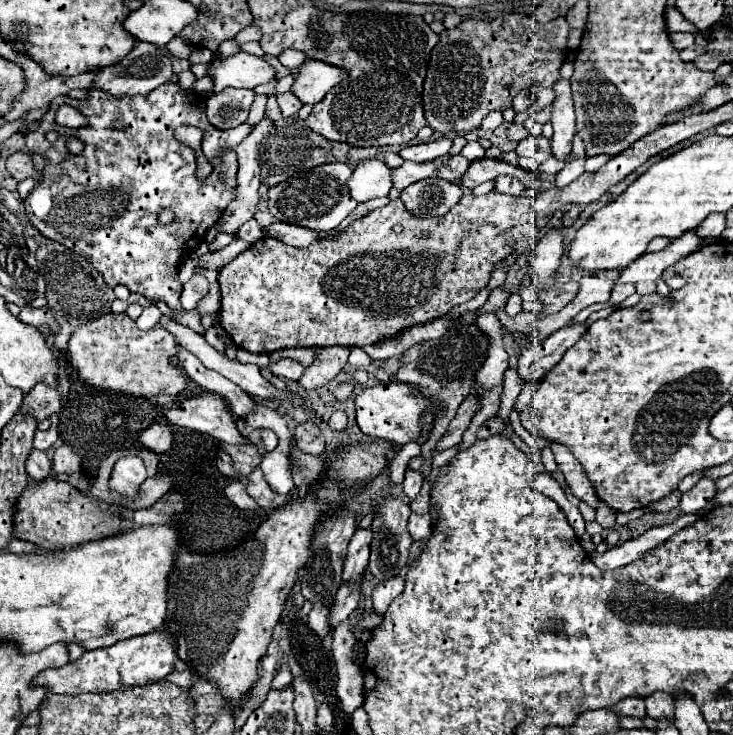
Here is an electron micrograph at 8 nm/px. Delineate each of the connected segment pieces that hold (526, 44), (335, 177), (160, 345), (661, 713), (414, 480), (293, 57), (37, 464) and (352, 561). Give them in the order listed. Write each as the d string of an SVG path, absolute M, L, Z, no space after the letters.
M507 13L493 21L465 19L455 29L445 29L439 43L431 51L427 77L423 83L423 109L427 125L443 135L451 131L473 131L489 111L503 111L511 105L511 99L527 87L553 87L559 79L559 69L567 57L567 33L569 25L565 17L539 25L525 13Z
M327 163L299 173L269 189L269 213L283 223L301 225L315 231L333 231L359 203L351 199L347 191L347 179L351 179L353 167L347 163Z
M107 313L99 315L95 319L89 319L87 323L79 325L67 347L67 359L71 367L77 371L77 381L83 385L89 385L99 391L115 391L115 393L125 393L125 395L135 395L135 397L155 397L159 393L175 397L187 387L187 377L179 367L171 367L171 357L175 355L175 337L163 327L155 325L151 331L139 331L137 323L127 315L127 313Z
M663 691L651 693L649 697L645 697L645 707L647 707L647 715L651 715L653 719L657 717L673 719L673 697L669 693Z
M405 471L405 481L403 481L403 493L409 497L409 499L415 499L421 491L421 485L423 485L423 475L417 473L417 471Z
M285 49L285 51L279 55L279 61L281 61L285 67L295 69L295 67L301 67L301 65L307 61L307 55L303 55L303 51Z
M37 449L31 451L31 455L27 457L25 467L27 467L27 473L33 481L41 481L41 479L51 475L51 461L49 461L47 453L37 451Z
M369 527L355 531L348 545L345 567L343 567L345 581L356 582L363 576L369 563L371 537L373 537L373 531Z

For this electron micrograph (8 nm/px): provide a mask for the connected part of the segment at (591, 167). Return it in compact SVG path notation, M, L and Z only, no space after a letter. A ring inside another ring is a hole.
M595 155L595 157L587 157L587 161L585 161L585 169L589 171L589 173L595 173L595 171L599 171L607 161L609 161L611 157L609 155Z

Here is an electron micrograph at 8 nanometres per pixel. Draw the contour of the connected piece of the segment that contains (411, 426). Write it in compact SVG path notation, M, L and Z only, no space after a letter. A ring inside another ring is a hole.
M379 383L363 389L355 397L357 425L371 439L385 439L399 447L409 441L421 441L421 415L425 409L433 409L433 403L421 393L415 395L411 385L405 383Z

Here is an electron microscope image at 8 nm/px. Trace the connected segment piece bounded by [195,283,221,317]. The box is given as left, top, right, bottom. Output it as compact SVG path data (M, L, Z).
M215 283L215 285L211 285L211 287L209 287L209 291L207 291L207 295L197 303L195 313L197 313L199 317L217 313L217 311L219 311L219 295L221 295L219 285L217 285L217 283Z

